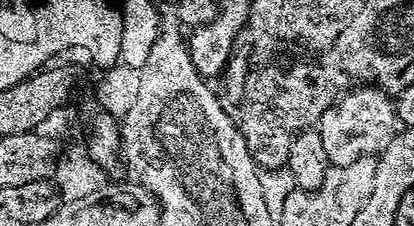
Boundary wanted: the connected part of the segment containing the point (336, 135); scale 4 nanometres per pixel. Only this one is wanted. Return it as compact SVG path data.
M374 84L356 87L323 112L317 131L332 166L349 165L362 157L382 154L397 135L395 101Z

